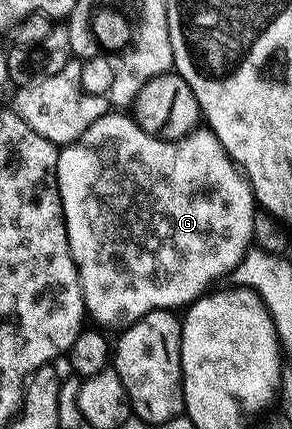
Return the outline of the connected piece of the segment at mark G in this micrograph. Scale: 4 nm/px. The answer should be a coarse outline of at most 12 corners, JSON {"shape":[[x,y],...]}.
{"shape":[[100,114],[60,150],[90,322],[186,309],[255,194],[209,129]]}

